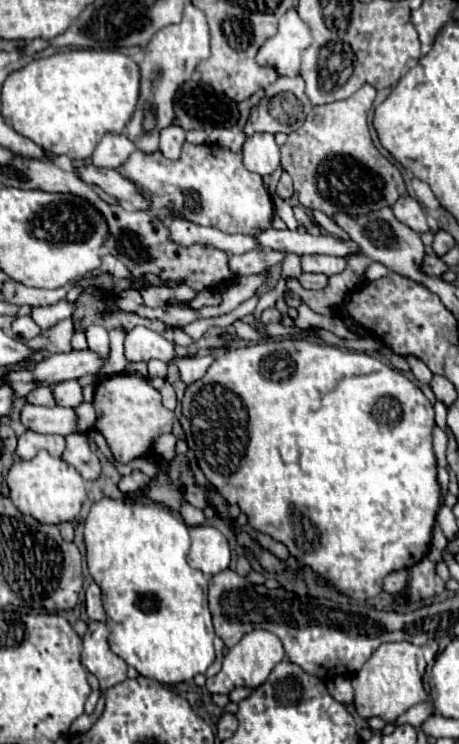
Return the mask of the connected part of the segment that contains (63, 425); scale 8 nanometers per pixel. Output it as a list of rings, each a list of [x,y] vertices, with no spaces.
[[[25,404],[21,410],[21,424],[37,434],[67,436],[71,432],[77,432],[75,412],[71,408],[61,408],[61,406],[45,408],[45,406]]]

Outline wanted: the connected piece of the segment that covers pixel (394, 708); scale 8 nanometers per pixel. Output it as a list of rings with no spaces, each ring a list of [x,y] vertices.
[[[434,639],[421,646],[407,641],[381,644],[381,648],[373,652],[373,656],[363,664],[357,676],[353,676],[357,714],[361,718],[379,716],[387,722],[395,722],[411,706],[427,700],[422,681],[427,666],[424,658],[435,658],[438,652],[439,647]]]

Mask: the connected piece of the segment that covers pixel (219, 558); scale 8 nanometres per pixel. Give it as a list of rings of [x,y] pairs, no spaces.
[[[213,526],[191,528],[189,566],[201,570],[205,576],[215,576],[229,566],[231,552],[225,536]]]

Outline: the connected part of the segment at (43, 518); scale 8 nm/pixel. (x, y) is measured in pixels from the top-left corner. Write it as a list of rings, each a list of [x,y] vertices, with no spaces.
[[[39,452],[33,460],[21,460],[7,472],[7,486],[11,492],[11,502],[21,514],[29,514],[43,524],[71,522],[85,502],[85,480],[81,474],[65,464],[61,458],[49,456],[49,452]]]

